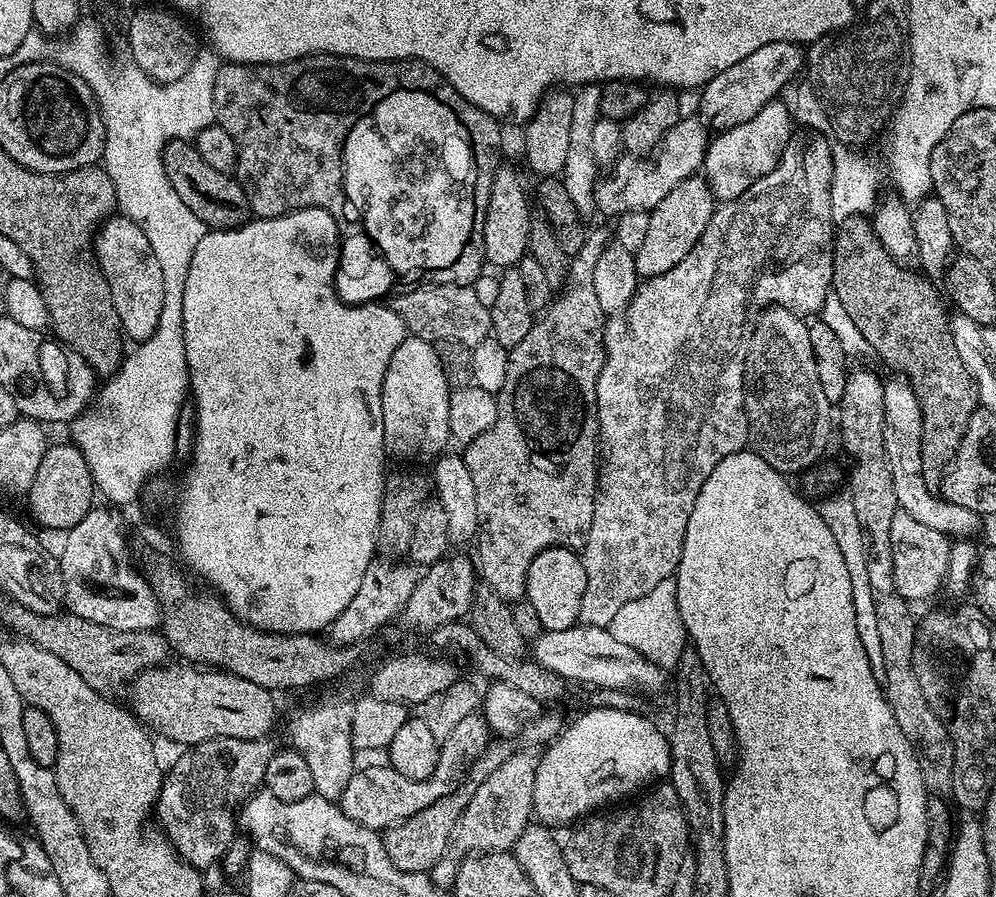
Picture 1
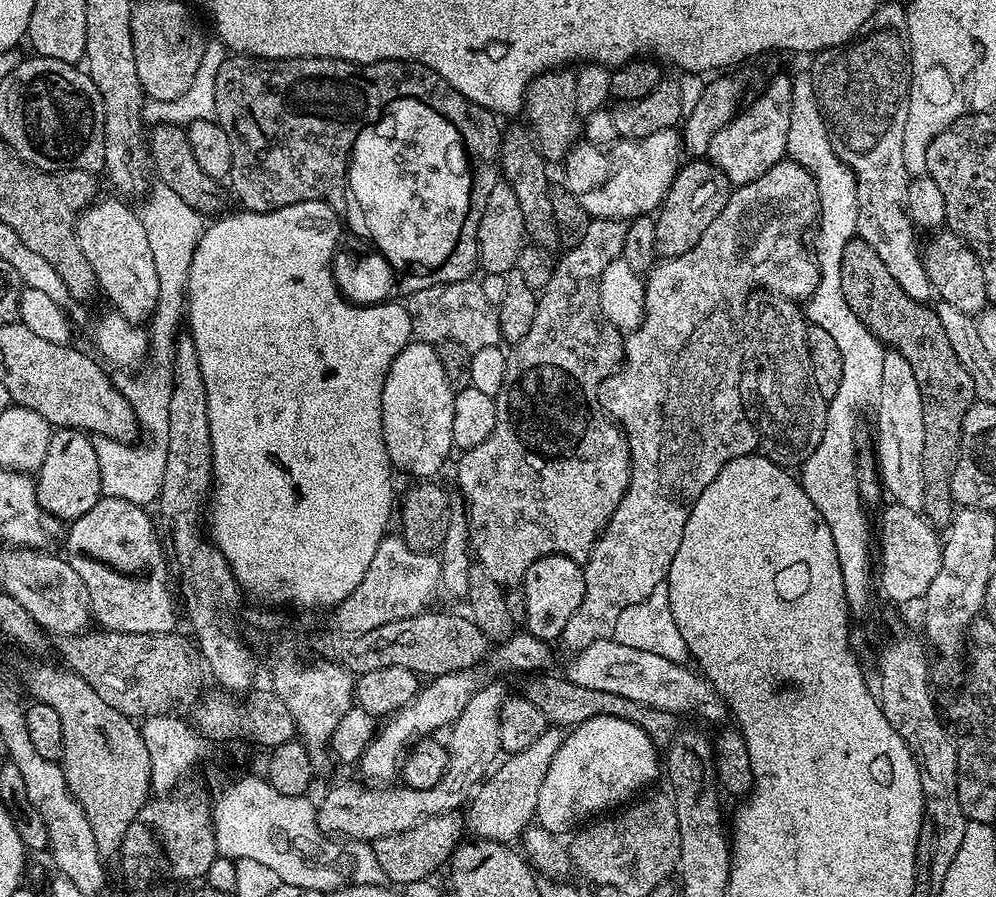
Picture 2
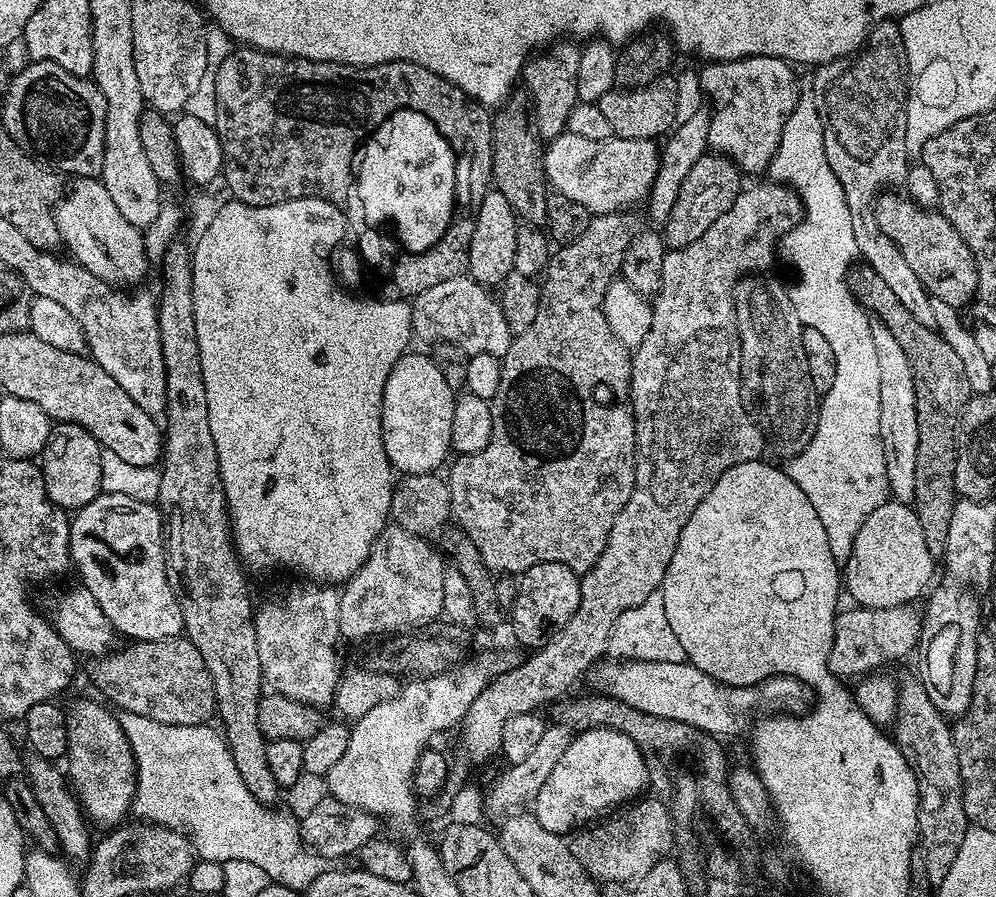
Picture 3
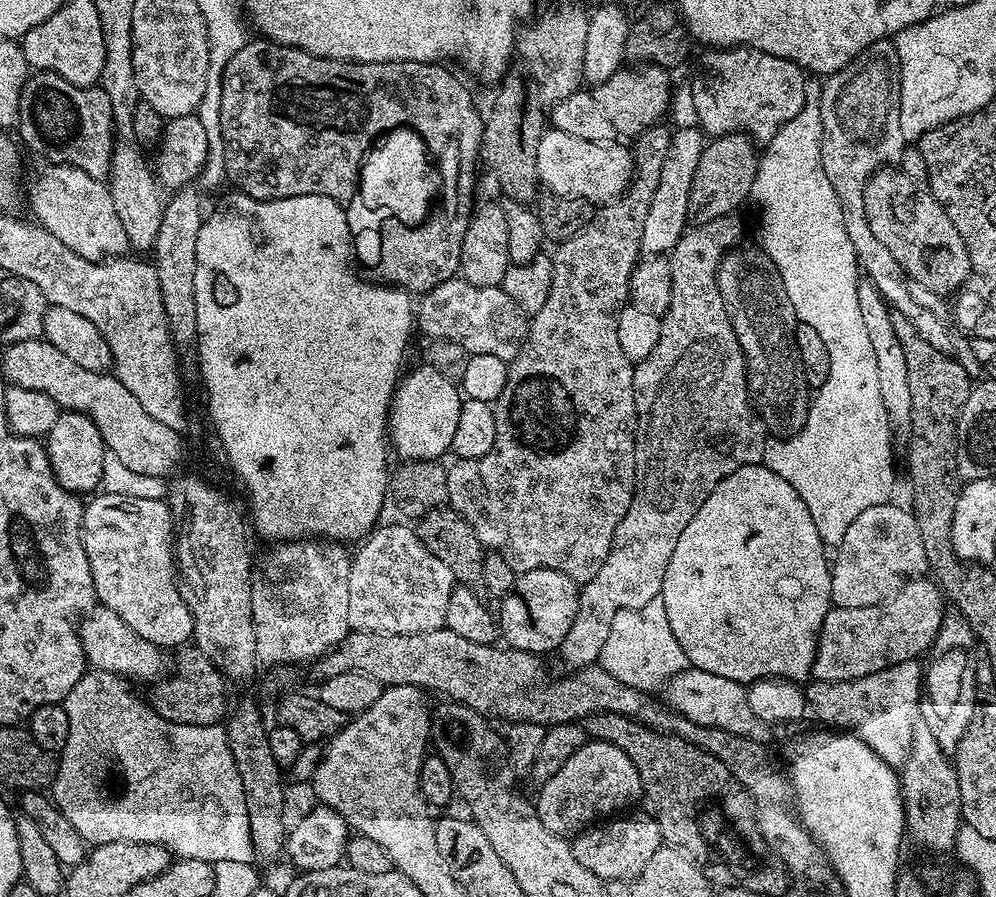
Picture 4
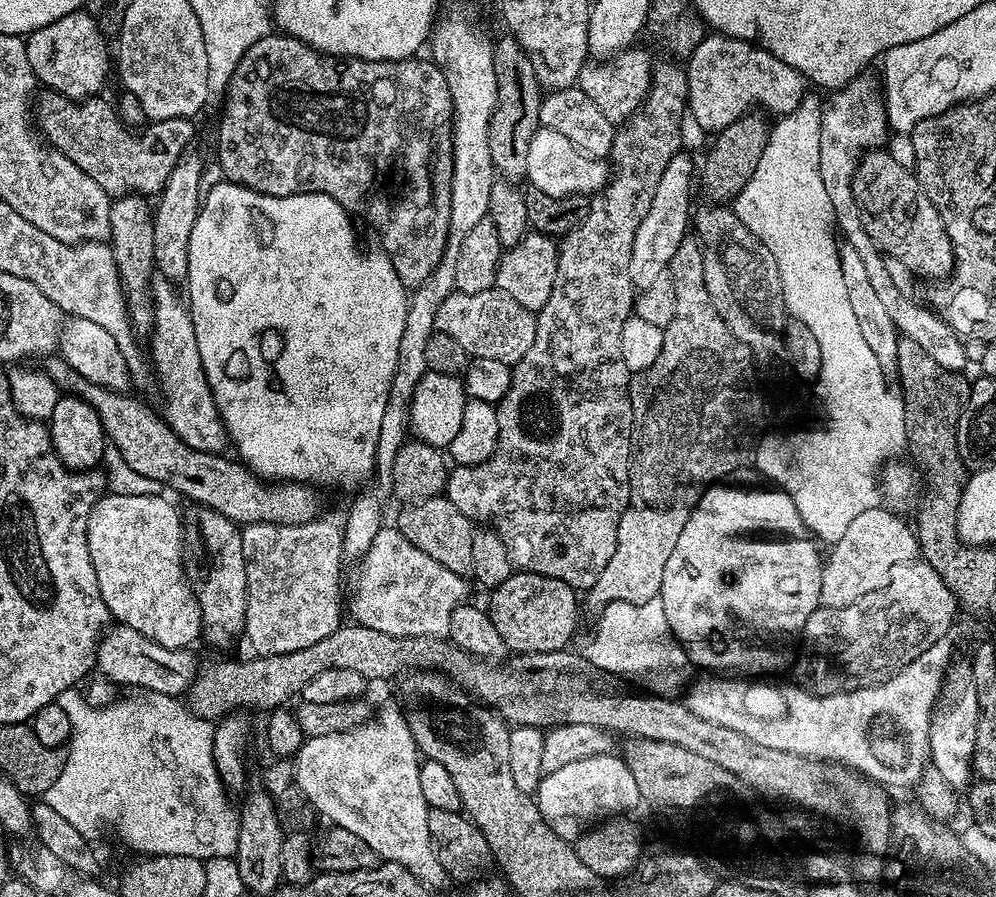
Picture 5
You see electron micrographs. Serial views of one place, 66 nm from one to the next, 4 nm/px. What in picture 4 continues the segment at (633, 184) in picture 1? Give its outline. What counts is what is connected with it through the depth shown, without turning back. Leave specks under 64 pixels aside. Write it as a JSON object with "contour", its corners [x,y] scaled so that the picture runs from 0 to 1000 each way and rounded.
{"contour":[[[551,142],[540,158],[540,194],[542,204],[555,219],[588,223],[595,230],[621,223],[631,212],[637,195],[637,174],[622,158],[588,158],[564,145]]]}

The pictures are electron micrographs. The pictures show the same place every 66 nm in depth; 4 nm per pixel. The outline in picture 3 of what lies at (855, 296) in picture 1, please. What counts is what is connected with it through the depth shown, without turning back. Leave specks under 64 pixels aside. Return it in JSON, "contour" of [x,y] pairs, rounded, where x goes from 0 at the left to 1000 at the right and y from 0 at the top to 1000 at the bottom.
{"contour":[[[859,297],[854,300],[853,315],[855,319],[855,327],[859,330],[864,341],[866,341],[868,348],[874,350],[879,356],[884,357],[890,363],[890,368],[894,368],[894,372],[898,372],[898,377],[902,377],[902,382],[906,386],[906,391],[910,394],[910,399],[914,399],[914,412],[918,412],[918,439],[920,440],[920,452],[922,453],[922,515],[920,516],[920,541],[918,542],[918,565],[922,573],[922,583],[926,585],[926,595],[930,599],[930,609],[934,612],[934,618],[938,622],[947,621],[950,613],[950,595],[954,595],[954,573],[958,573],[958,564],[962,556],[962,550],[960,547],[960,538],[958,537],[958,528],[960,527],[960,477],[964,473],[964,463],[973,446],[976,445],[978,438],[975,433],[975,426],[970,419],[970,414],[967,412],[966,402],[958,395],[957,387],[953,386],[950,380],[941,370],[941,367],[927,361],[914,348],[914,346],[906,339],[899,330],[898,323],[894,323],[894,319],[890,319],[890,314],[886,314],[886,310],[882,310],[882,305],[878,301],[870,297]]]}

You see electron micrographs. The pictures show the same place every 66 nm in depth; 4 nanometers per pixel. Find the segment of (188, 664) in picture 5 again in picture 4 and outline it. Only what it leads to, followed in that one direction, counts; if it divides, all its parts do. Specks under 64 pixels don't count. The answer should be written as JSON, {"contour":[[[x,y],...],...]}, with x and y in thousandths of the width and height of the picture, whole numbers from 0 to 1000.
{"contour":[[[103,676],[93,678],[81,690],[78,703],[85,737],[95,748],[109,749],[121,756],[134,754],[137,758],[154,757],[153,759],[166,748],[164,747],[166,724],[160,722],[155,716],[147,716],[143,707],[135,707],[135,702],[131,702],[131,698],[127,698],[127,693],[122,693],[122,689],[114,685],[114,680]]]}

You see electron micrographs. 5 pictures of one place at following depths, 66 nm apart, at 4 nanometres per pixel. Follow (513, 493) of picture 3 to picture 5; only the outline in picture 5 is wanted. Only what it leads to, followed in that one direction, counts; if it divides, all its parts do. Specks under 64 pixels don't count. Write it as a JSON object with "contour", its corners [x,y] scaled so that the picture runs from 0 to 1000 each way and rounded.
{"contour":[[[660,66],[655,72],[655,98],[646,118],[641,122],[629,137],[618,143],[618,152],[614,155],[612,178],[616,186],[612,192],[612,200],[604,213],[593,220],[590,237],[580,252],[565,264],[561,273],[560,305],[556,310],[556,323],[552,323],[552,332],[548,332],[548,341],[537,349],[538,371],[536,386],[528,390],[528,395],[514,410],[514,425],[512,433],[498,450],[500,462],[500,497],[492,511],[483,517],[463,517],[455,521],[450,527],[450,542],[448,552],[468,577],[475,582],[485,582],[502,598],[507,605],[508,613],[515,630],[523,638],[544,640],[548,644],[560,644],[560,649],[568,649],[568,653],[579,658],[589,658],[600,649],[604,635],[612,631],[612,622],[616,622],[616,609],[620,604],[620,582],[627,570],[631,567],[631,552],[633,551],[633,524],[635,523],[635,449],[633,448],[633,416],[629,404],[624,400],[624,363],[628,356],[637,348],[637,336],[641,329],[635,315],[633,288],[637,283],[637,261],[641,261],[641,252],[645,252],[645,243],[649,243],[653,234],[653,224],[661,213],[661,203],[672,184],[673,178],[685,167],[685,132],[689,128],[689,113],[691,109],[691,82],[686,75],[683,76],[678,66]]]}

